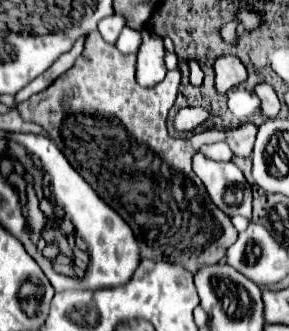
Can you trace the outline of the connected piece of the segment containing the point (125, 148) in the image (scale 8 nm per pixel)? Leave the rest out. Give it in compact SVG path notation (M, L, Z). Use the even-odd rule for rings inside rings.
M93 32L93 34L89 34L87 46L85 46L83 54L77 58L77 62L73 64L73 68L69 68L69 72L65 72L63 76L59 76L59 78L57 78L49 88L45 88L43 92L33 94L29 100L17 104L17 110L19 110L19 114L21 114L23 120L39 124L39 126L49 134L49 138L57 144L57 148L67 156L69 164L71 164L71 166L87 180L87 184L89 184L95 192L99 192L99 196L101 196L111 208L115 208L115 210L121 214L121 218L133 228L143 258L179 262L179 264L185 264L185 266L193 272L193 268L197 268L197 264L217 264L217 262L221 262L221 260L225 258L227 248L229 248L231 244L235 244L235 240L237 240L237 230L235 230L235 226L231 224L231 218L229 218L227 214L223 214L223 212L209 200L203 182L201 182L201 180L195 176L195 172L191 170L191 158L193 158L193 154L195 154L203 144L213 144L213 142L227 142L229 146L231 146L231 150L233 150L237 156L251 156L251 152L253 152L253 142L255 142L255 136L257 136L257 126L251 124L251 122L247 122L247 124L241 124L239 128L233 128L233 130L205 130L205 132L201 132L201 134L195 136L195 138L171 138L171 140L169 140L167 126L165 126L165 118L167 118L167 112L169 112L169 108L173 106L175 96L177 96L177 88L179 88L179 80L181 80L179 67L177 66L173 72L167 72L165 80L159 82L157 86L153 86L153 88L141 88L141 86L135 82L136 60L136 53L123 56L123 54L117 50L115 44L109 44L109 42L101 40L101 34L99 34L99 32ZM143 212L153 214L153 216L161 216L161 218L167 218L167 214L169 214L169 224L137 224L135 218L137 218L139 214L143 214Z

